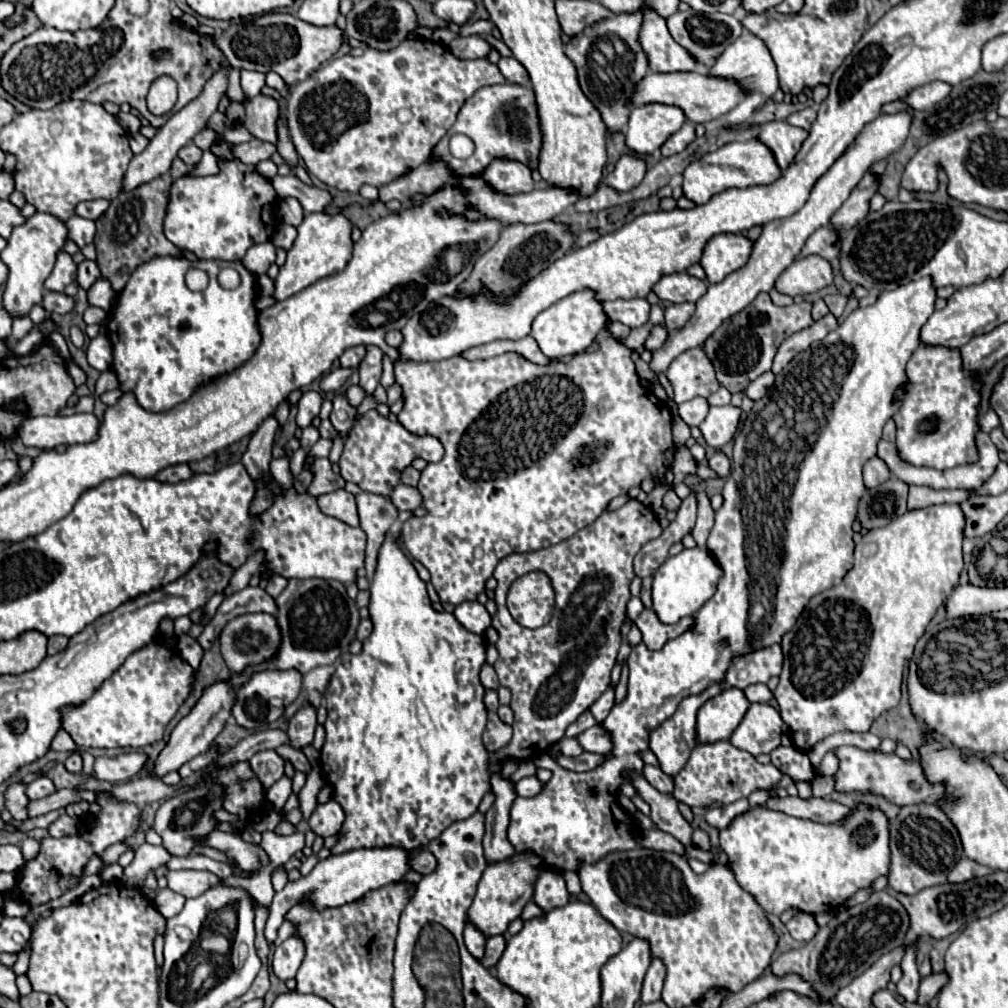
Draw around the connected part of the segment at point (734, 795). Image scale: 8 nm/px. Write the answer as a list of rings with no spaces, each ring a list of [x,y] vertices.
[[[717,741],[709,745],[697,745],[693,749],[687,765],[675,777],[673,797],[677,801],[687,803],[689,807],[709,805],[713,801],[735,803],[743,797],[749,797],[757,789],[763,789],[763,791],[775,789],[781,779],[783,779],[783,773],[777,767],[773,767],[773,763],[761,765],[751,753],[733,747],[729,741]]]

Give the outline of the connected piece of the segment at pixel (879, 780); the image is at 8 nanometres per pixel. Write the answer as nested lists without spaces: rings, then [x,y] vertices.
[[[839,747],[837,757],[841,761],[837,777],[839,791],[873,791],[891,799],[895,805],[911,805],[911,803],[935,803],[943,795],[941,785],[929,785],[923,777],[919,761],[905,763],[897,755],[885,755],[879,751],[861,751],[857,747]]]

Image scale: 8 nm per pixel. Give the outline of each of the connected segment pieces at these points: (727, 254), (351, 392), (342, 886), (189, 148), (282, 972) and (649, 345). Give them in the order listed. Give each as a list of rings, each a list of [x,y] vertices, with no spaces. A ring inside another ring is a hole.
[[[721,233],[713,237],[701,257],[709,283],[723,281],[729,273],[741,269],[751,257],[753,241],[741,233]]]
[[[351,385],[345,395],[347,395],[349,403],[357,407],[357,405],[361,405],[361,401],[363,401],[363,397],[365,397],[365,389],[363,389],[361,385]]]
[[[391,845],[391,847],[383,847],[383,849],[355,849],[355,851],[341,853],[341,855],[331,855],[327,859],[319,861],[307,877],[301,877],[299,881],[293,881],[293,883],[289,881],[283,891],[275,893],[273,903],[269,907],[269,919],[267,919],[267,925],[265,925],[267,943],[271,945],[277,939],[277,931],[283,923],[283,915],[295,903],[303,901],[303,897],[313,901],[317,909],[345,905],[353,899],[363,897],[367,891],[373,891],[373,889],[379,889],[387,883],[403,879],[409,871],[413,871],[411,869],[411,853],[413,853],[411,849],[399,849],[399,847]]]
[[[189,143],[189,145],[185,145],[181,151],[179,151],[179,157],[189,165],[189,167],[193,167],[195,163],[199,163],[199,159],[201,159],[201,149],[197,147],[197,145],[193,145],[193,143]]]
[[[289,937],[287,941],[283,941],[273,955],[273,971],[281,981],[287,981],[289,977],[297,975],[297,969],[303,961],[305,955],[305,947],[303,941],[299,937]]]
[[[653,325],[651,333],[649,333],[647,341],[645,341],[645,349],[655,351],[665,343],[665,339],[667,339],[667,327],[665,325]]]

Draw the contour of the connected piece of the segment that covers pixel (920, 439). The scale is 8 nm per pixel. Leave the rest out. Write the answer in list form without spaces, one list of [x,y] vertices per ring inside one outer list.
[[[919,345],[907,363],[907,377],[911,381],[911,387],[903,397],[901,409],[893,415],[897,423],[899,455],[913,465],[925,465],[933,469],[949,469],[957,465],[975,463],[979,459],[975,437],[979,433],[979,407],[981,407],[981,387],[983,387],[981,373],[967,371],[963,367],[959,349],[947,349],[943,345]]]

